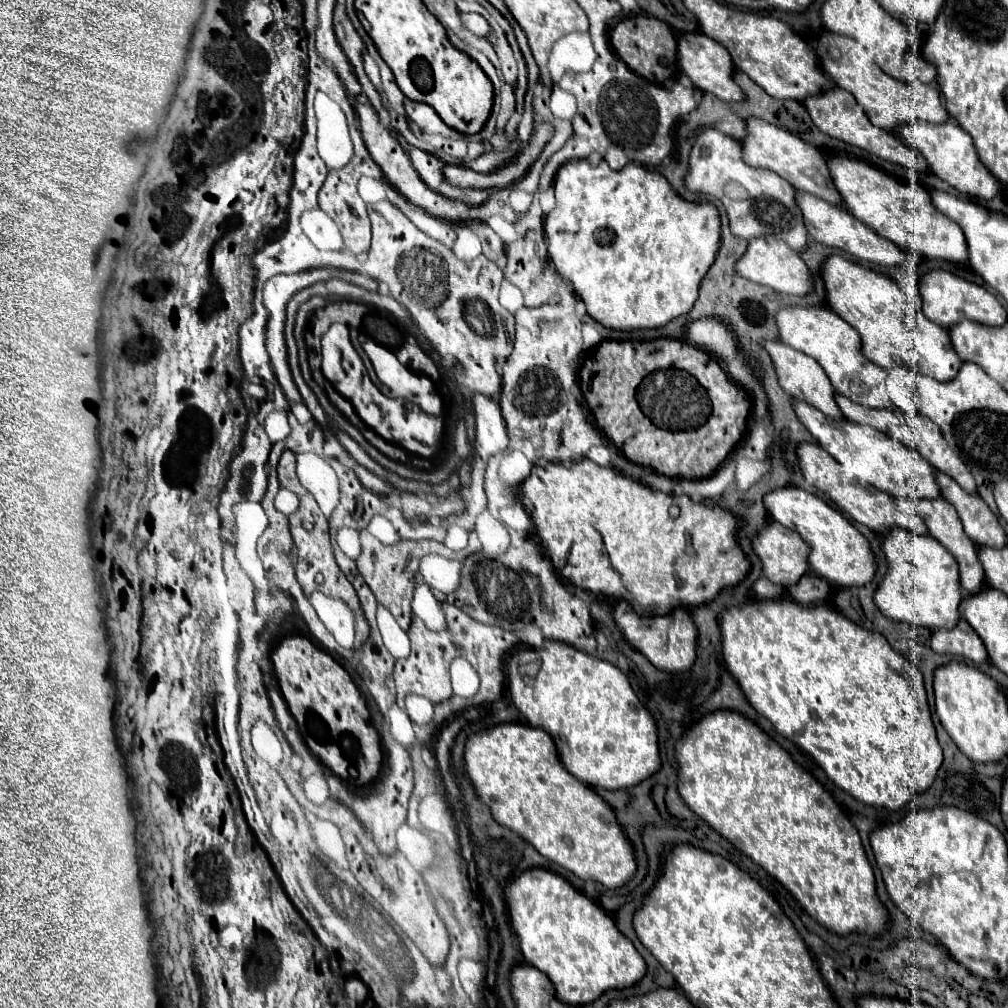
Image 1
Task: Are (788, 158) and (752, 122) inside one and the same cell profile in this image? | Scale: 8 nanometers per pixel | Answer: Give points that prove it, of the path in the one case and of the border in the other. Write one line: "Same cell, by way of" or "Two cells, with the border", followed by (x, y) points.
Same cell, by way of (766, 144)

